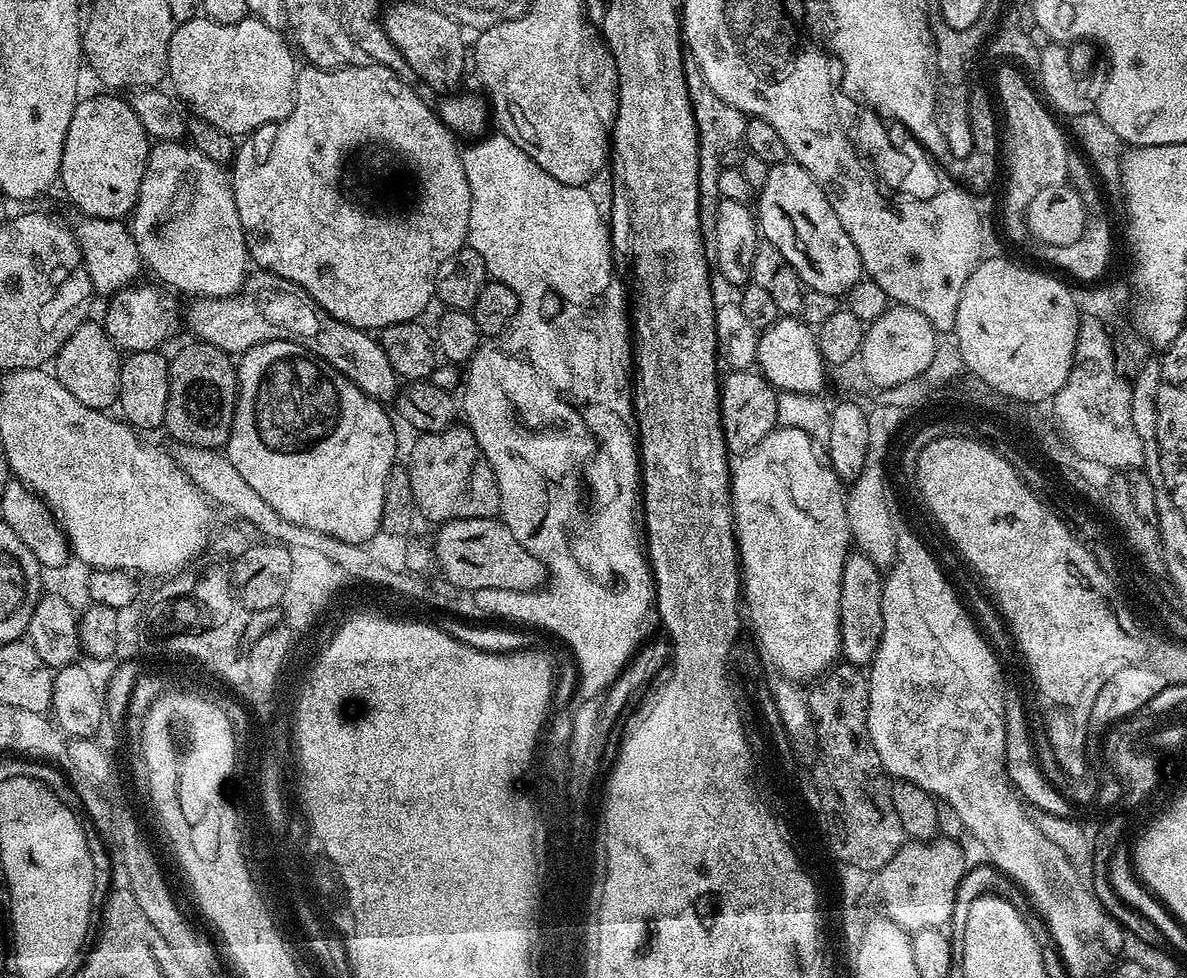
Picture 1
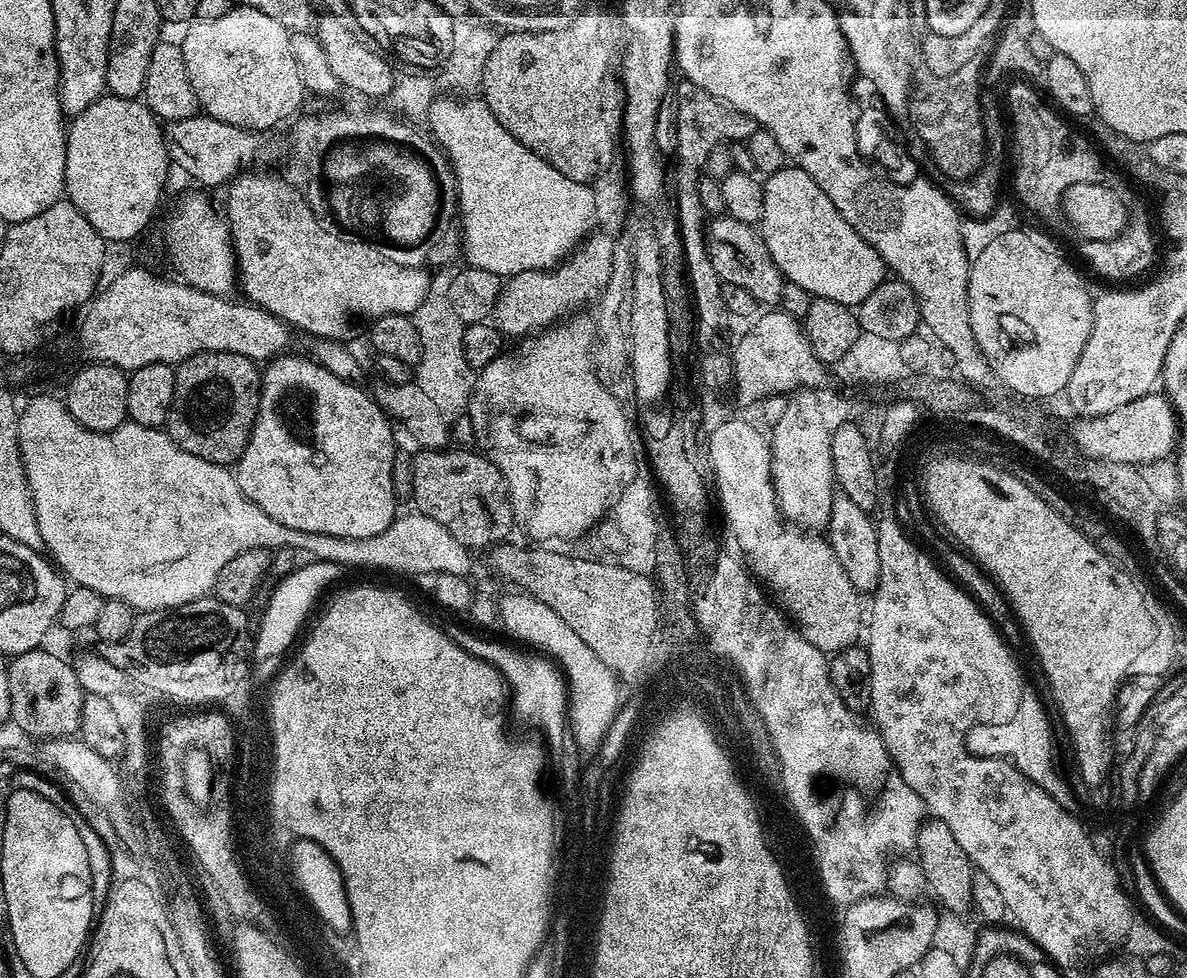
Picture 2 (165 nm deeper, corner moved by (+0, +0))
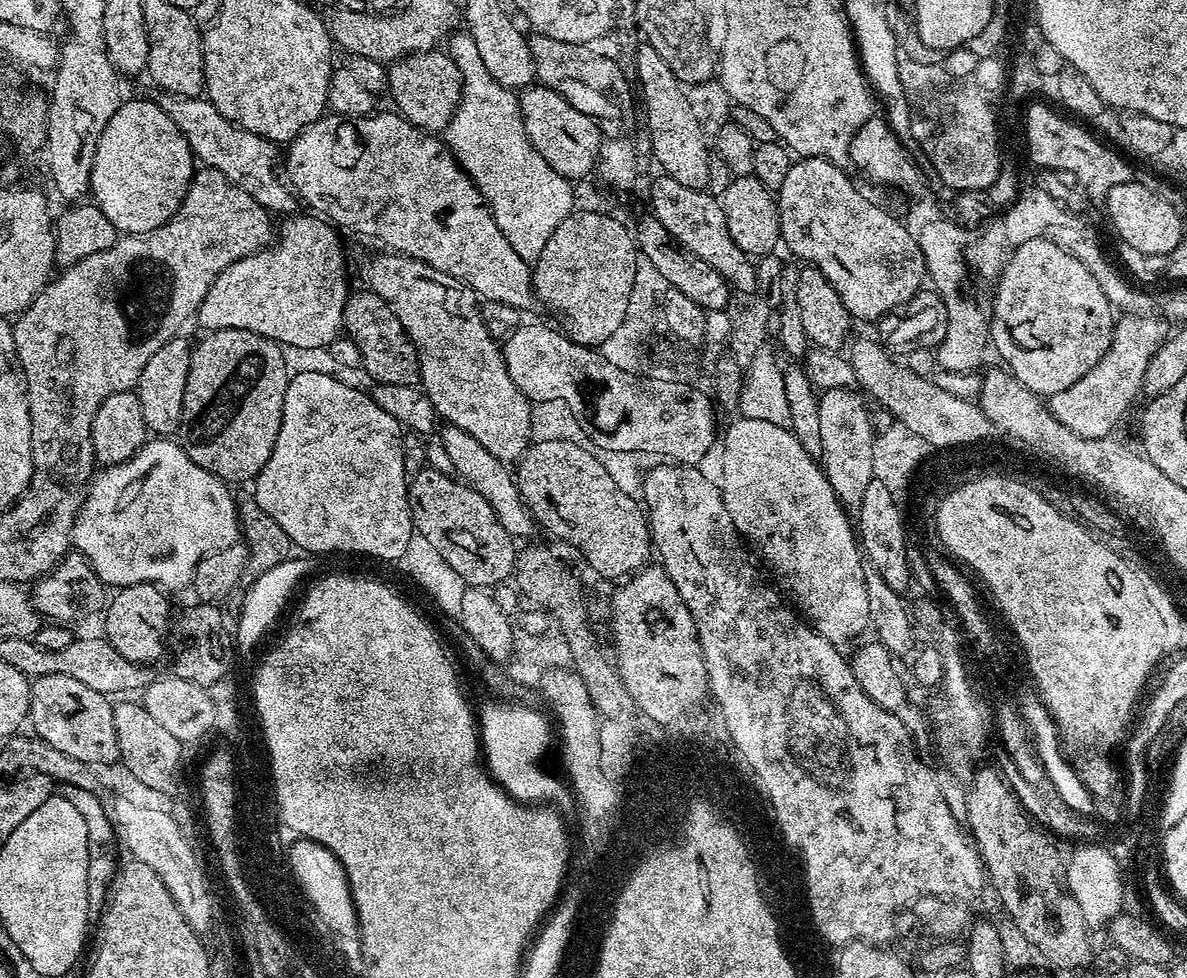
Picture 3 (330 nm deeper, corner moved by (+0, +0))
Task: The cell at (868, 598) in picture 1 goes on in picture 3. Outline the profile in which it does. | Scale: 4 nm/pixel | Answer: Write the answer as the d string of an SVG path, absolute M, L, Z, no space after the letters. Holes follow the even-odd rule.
M825 388L819 393L820 401L816 404L816 432L820 435L818 463L830 486L834 486L834 494L848 510L859 509L866 486L874 479L872 420L854 393L852 388Z

